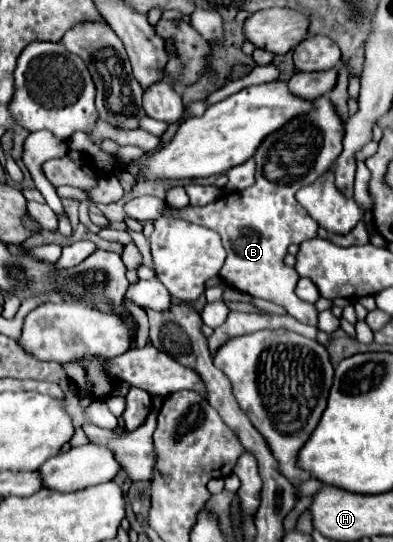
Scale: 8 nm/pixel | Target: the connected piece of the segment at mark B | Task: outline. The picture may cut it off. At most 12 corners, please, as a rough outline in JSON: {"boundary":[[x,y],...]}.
{"boundary":[[326,96],[270,134],[256,182],[172,218],[222,236],[220,278],[318,324],[284,264],[316,238],[296,192],[342,152]]}

